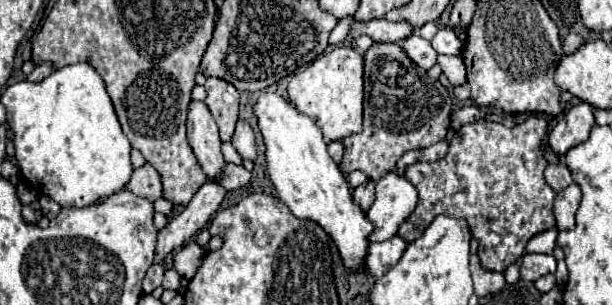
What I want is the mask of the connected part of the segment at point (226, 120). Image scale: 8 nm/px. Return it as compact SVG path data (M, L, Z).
M207 78L205 90L207 90L205 104L219 126L221 142L231 142L239 110L239 92L235 90L233 84L219 78Z

